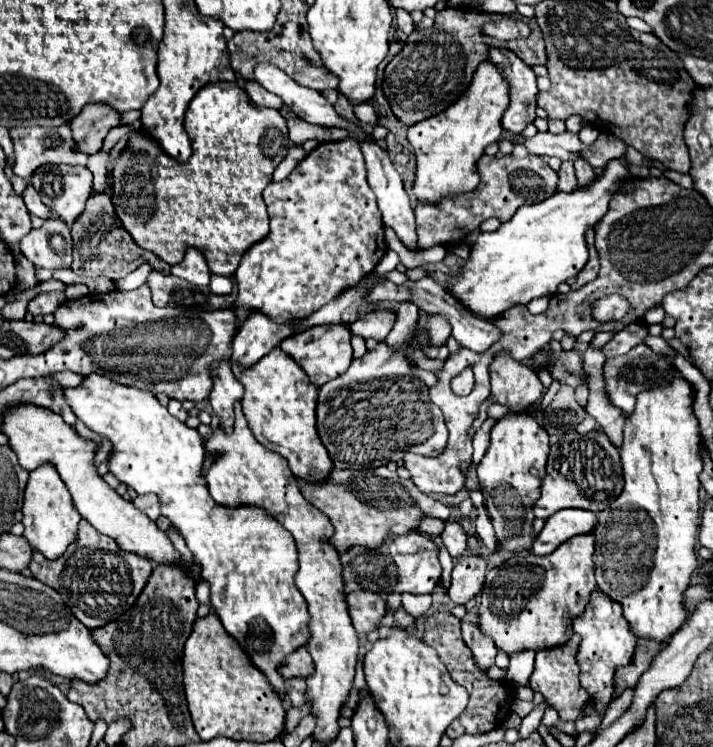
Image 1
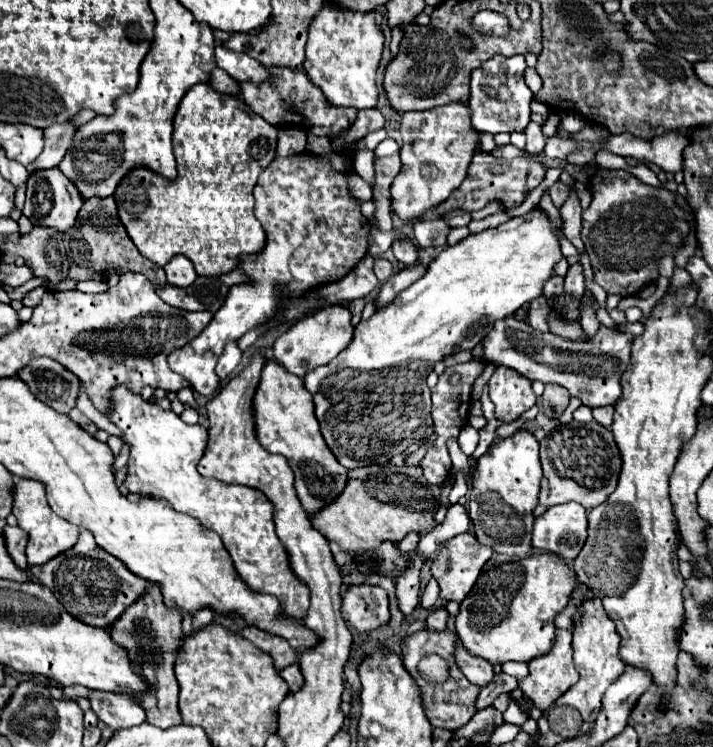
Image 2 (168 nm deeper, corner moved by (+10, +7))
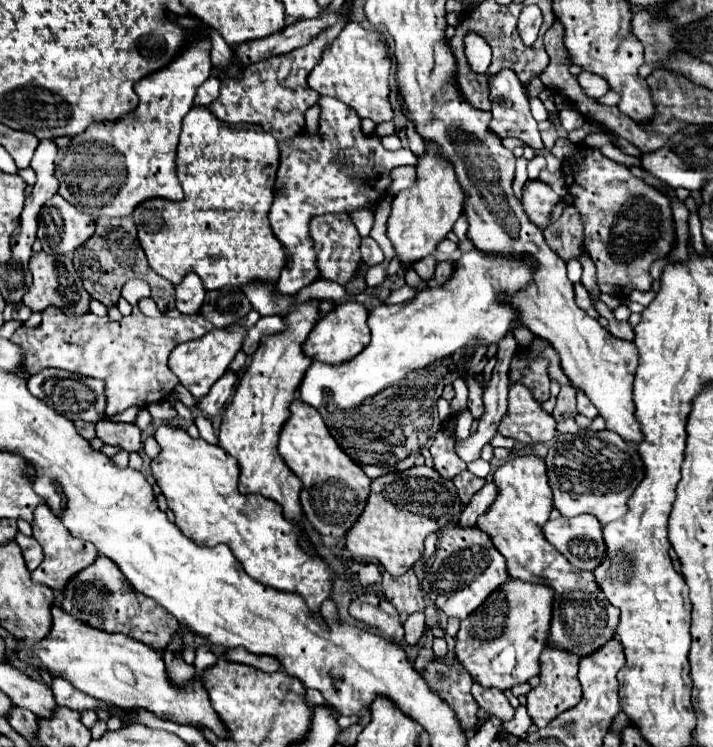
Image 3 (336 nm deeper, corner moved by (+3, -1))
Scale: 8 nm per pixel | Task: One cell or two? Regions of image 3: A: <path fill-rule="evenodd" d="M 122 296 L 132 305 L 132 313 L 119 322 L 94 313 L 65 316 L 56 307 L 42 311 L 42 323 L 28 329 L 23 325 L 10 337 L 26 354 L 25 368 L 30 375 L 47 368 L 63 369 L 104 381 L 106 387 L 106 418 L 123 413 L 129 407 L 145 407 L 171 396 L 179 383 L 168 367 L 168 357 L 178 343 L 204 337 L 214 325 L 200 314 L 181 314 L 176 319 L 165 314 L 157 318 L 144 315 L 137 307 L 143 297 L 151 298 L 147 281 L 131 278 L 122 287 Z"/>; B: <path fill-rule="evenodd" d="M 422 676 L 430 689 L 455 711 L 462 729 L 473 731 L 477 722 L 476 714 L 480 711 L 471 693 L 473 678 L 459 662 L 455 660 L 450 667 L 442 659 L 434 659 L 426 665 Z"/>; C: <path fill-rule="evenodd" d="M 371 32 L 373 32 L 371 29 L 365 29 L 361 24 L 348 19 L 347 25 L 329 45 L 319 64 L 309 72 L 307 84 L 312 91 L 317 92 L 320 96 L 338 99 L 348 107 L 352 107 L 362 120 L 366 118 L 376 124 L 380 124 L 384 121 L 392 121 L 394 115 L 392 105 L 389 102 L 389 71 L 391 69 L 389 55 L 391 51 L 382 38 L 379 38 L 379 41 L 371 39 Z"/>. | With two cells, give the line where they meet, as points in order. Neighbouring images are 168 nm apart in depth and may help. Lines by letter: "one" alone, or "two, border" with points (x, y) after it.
A: one
B: one
C: one

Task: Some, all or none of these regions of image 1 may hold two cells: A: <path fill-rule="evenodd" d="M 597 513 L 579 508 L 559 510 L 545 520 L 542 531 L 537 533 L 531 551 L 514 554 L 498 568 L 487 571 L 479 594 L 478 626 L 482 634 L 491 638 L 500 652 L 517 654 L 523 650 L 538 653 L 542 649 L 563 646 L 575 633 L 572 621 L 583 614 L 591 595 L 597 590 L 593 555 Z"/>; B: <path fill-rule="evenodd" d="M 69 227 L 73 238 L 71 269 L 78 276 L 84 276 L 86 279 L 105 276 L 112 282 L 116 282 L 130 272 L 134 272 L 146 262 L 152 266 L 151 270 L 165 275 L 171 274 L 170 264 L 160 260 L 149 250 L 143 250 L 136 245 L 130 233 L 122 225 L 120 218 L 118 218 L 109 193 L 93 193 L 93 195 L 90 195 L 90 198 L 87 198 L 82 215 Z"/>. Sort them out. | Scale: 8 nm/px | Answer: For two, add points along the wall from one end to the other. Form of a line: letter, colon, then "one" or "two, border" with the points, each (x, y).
A: two, border (592, 533), (572, 536), (546, 555), (537, 555), (531, 551)
B: one

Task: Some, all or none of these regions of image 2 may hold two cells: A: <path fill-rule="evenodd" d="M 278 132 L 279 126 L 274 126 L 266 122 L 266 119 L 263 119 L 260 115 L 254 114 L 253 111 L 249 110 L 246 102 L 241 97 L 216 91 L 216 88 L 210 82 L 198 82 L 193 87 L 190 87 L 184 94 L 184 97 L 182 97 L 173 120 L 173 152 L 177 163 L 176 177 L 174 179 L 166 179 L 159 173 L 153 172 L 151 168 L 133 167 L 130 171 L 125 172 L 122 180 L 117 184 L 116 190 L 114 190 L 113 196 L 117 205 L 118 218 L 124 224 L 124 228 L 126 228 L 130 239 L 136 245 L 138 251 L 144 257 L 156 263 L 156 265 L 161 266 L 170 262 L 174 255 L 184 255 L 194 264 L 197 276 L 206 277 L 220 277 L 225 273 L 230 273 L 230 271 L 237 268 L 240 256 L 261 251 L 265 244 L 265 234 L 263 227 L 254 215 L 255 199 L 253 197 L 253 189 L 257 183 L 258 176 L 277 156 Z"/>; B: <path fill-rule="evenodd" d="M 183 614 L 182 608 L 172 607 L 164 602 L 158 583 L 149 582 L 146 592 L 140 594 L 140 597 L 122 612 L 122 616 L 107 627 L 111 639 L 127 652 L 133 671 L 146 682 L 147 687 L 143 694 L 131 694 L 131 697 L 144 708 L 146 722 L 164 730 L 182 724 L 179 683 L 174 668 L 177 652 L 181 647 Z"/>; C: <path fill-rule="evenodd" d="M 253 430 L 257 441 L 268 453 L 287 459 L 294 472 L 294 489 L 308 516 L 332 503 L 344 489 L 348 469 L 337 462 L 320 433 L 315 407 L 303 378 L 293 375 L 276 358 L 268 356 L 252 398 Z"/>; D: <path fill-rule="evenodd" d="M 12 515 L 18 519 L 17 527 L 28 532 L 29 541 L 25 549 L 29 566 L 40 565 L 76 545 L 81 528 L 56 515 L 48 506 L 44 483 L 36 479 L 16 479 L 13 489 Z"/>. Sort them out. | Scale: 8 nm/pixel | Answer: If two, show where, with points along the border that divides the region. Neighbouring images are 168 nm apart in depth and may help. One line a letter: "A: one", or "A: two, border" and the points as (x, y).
A: one
B: one
C: one
D: one

